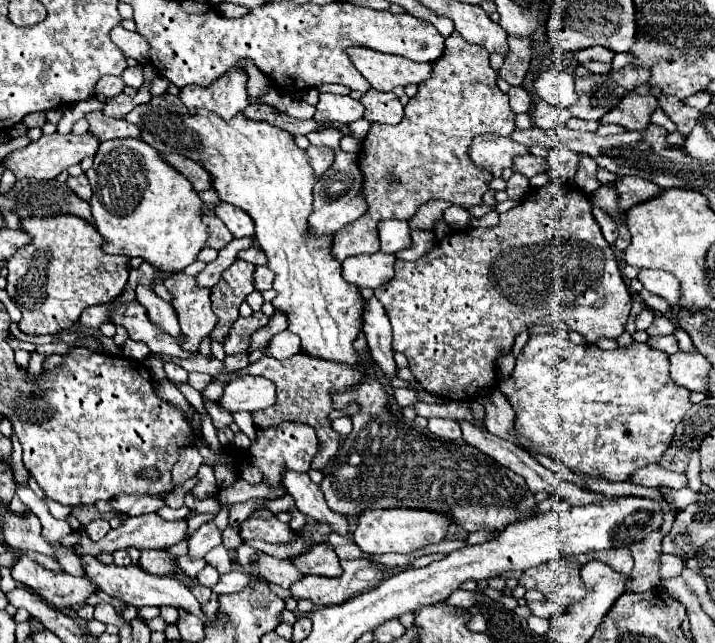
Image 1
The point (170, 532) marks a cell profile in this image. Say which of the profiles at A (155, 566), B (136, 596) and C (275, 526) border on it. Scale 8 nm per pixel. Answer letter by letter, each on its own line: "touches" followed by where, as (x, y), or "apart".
A: touches (153, 549)
B: touches (89, 554)
C: apart

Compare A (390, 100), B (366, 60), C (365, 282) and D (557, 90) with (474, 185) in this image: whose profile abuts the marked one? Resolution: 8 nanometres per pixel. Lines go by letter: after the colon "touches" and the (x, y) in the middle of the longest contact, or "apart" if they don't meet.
A: touches (392, 124)
B: touches (430, 76)
C: touches (359, 254)
D: apart

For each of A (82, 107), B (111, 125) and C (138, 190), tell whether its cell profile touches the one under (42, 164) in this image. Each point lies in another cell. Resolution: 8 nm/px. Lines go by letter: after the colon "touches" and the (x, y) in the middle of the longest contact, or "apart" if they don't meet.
A: touches (63, 133)
B: touches (95, 134)
C: touches (97, 148)

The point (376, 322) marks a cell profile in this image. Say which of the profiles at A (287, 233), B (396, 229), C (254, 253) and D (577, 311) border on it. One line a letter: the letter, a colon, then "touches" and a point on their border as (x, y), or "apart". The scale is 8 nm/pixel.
A: touches (360, 319)
B: apart
C: apart
D: touches (388, 319)

